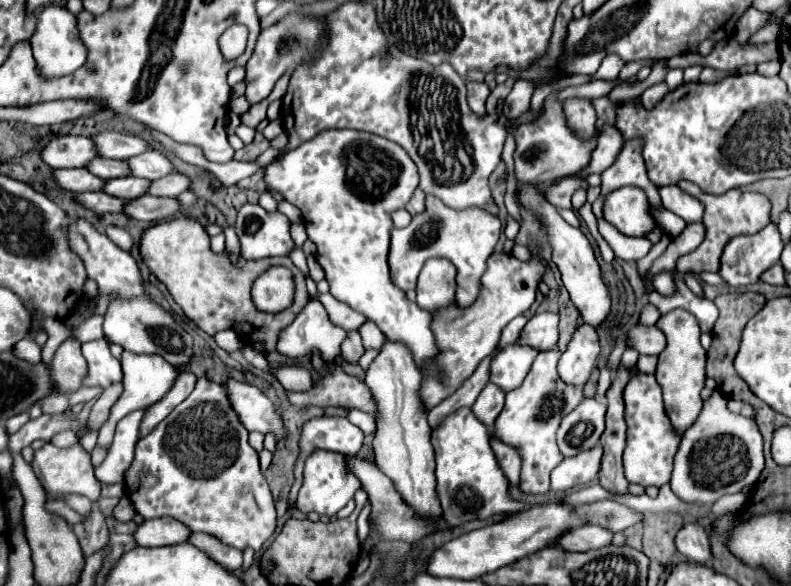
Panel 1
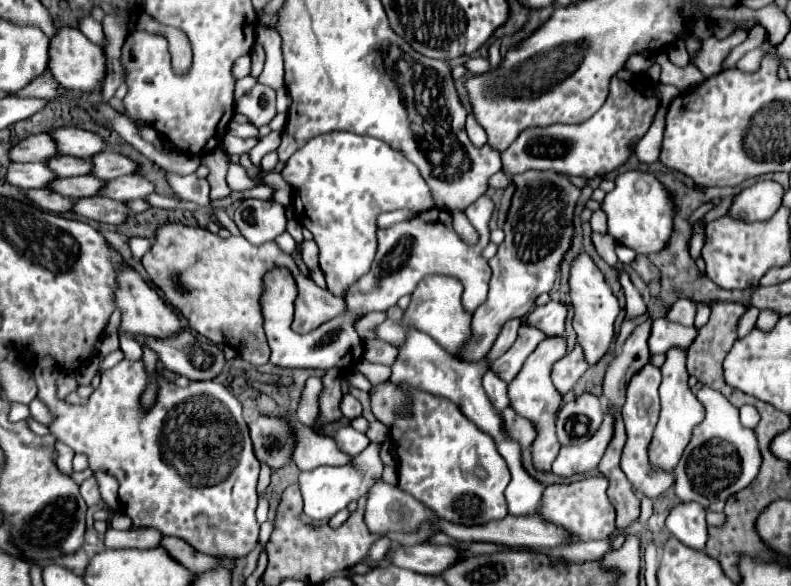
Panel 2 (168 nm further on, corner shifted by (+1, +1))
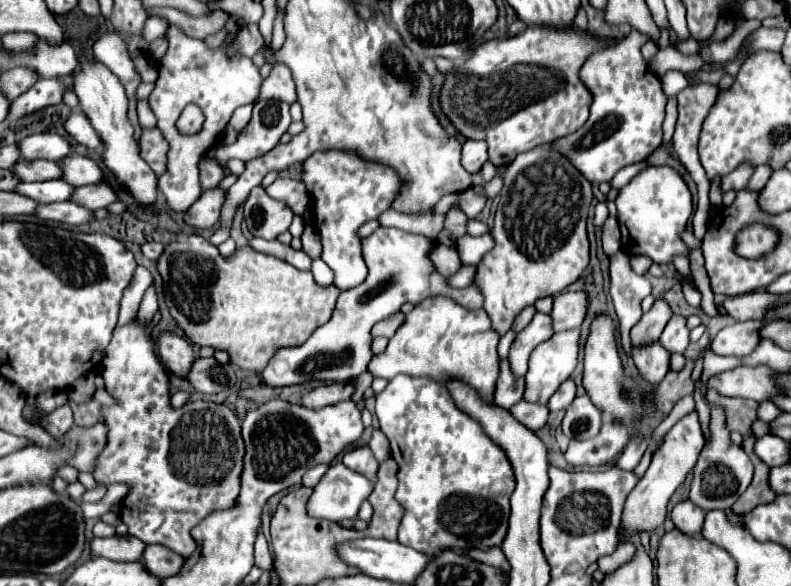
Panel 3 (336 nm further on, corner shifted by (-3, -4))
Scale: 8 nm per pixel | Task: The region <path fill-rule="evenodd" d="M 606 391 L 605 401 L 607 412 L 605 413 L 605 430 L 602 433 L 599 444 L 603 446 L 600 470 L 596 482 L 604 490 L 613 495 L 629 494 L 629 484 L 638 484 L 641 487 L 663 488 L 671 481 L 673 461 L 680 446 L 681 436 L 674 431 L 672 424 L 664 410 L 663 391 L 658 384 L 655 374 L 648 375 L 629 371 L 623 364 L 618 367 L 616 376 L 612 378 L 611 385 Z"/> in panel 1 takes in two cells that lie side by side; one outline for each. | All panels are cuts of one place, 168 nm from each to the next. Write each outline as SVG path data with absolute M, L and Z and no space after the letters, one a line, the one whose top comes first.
M623 364L618 367L616 376L612 378L610 389L606 391L605 401L607 402L607 412L605 413L605 430L602 433L599 444L603 446L603 456L601 458L600 470L596 482L604 488L604 490L613 493L613 495L629 494L629 481L626 479L623 469L623 453L627 443L627 424L624 418L625 404L623 400L623 392L635 374L629 371Z
M635 372L623 392L627 443L623 453L623 469L629 484L663 488L671 481L673 461L681 436L674 431L664 410L663 391L655 374Z

